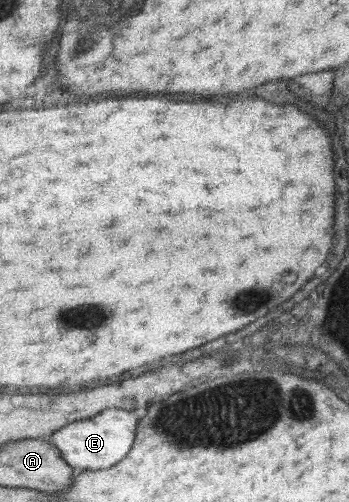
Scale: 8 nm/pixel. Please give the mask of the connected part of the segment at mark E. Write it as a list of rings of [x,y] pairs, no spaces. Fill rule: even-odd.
[[[103,408],[96,416],[86,422],[74,422],[50,436],[52,443],[60,448],[64,459],[77,472],[82,470],[104,470],[120,463],[132,450],[138,436],[140,418],[132,410],[120,408]]]

